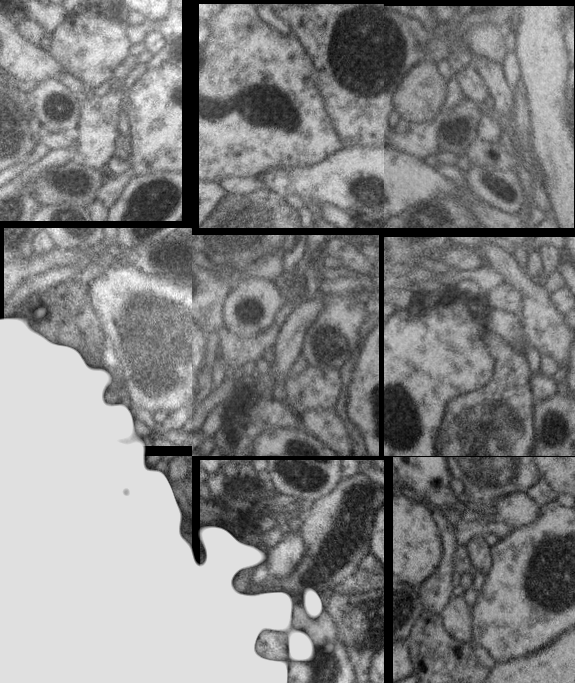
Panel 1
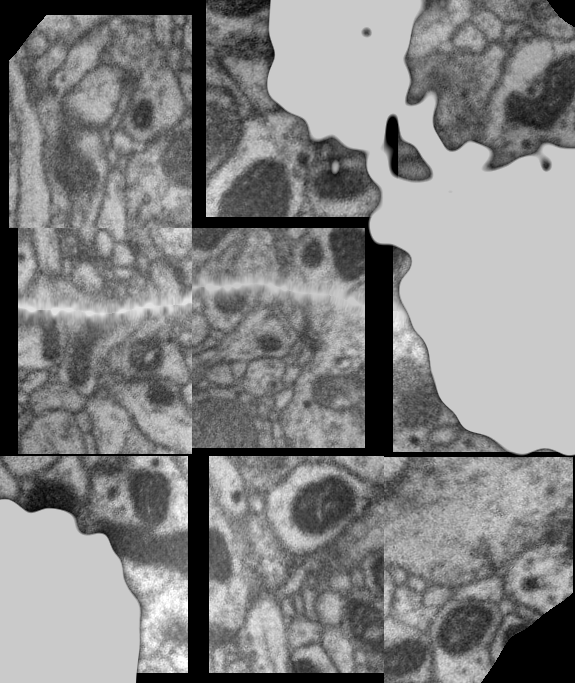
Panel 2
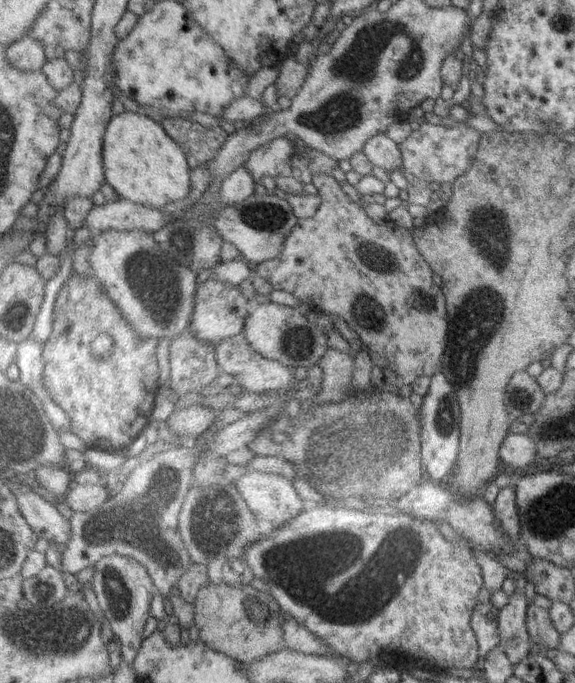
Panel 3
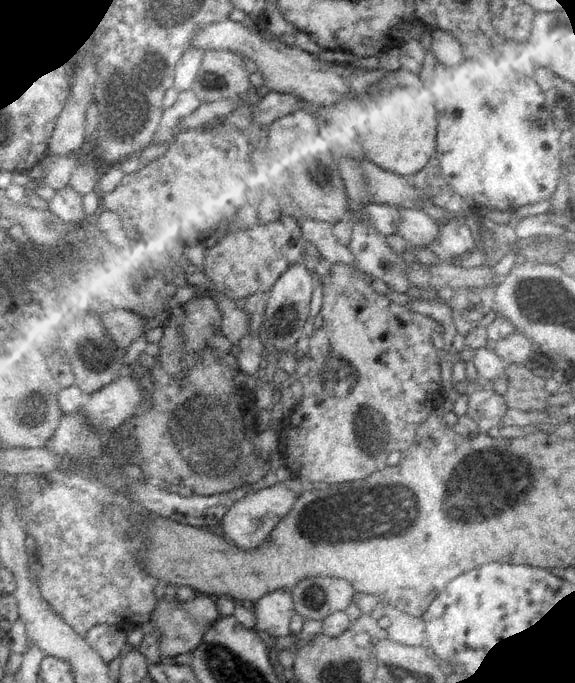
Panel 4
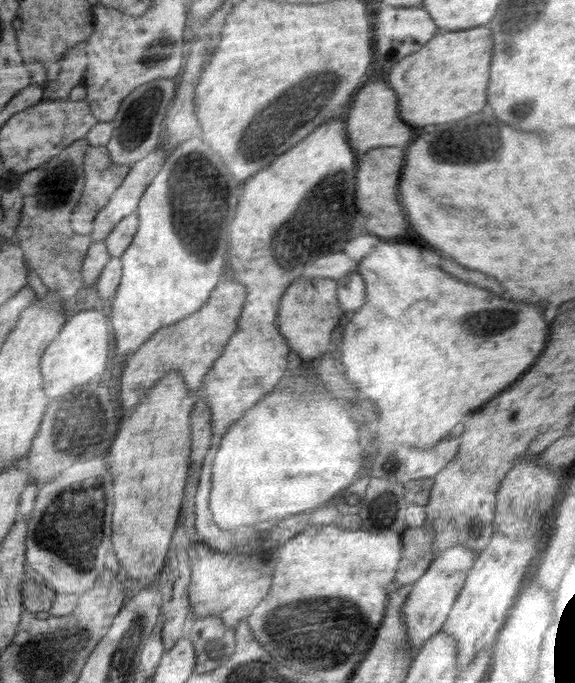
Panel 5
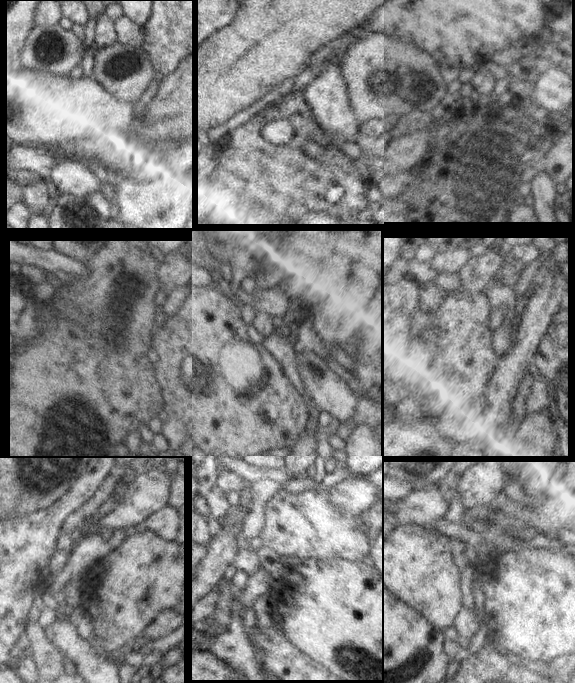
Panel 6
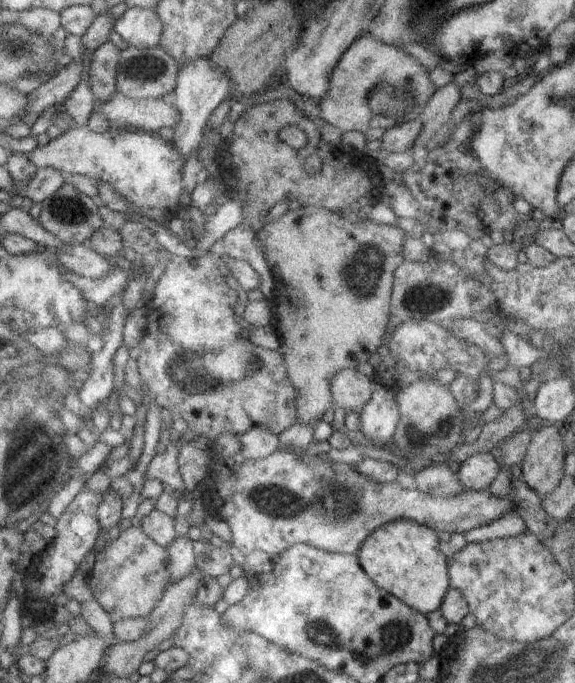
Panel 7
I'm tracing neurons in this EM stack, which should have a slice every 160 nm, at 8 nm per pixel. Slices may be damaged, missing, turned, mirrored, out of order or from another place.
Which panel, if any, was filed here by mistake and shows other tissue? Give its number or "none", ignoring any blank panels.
5

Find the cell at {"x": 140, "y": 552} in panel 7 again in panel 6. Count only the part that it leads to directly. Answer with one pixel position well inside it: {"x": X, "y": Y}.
{"x": 130, "y": 589}

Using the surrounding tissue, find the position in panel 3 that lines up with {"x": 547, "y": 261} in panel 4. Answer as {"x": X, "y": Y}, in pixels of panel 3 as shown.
{"x": 305, "y": 87}

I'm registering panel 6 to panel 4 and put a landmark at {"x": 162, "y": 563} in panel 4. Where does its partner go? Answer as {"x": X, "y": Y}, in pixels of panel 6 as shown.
{"x": 167, "y": 106}

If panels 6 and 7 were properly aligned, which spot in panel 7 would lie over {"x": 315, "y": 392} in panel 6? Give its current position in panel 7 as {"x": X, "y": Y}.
{"x": 320, "y": 375}

